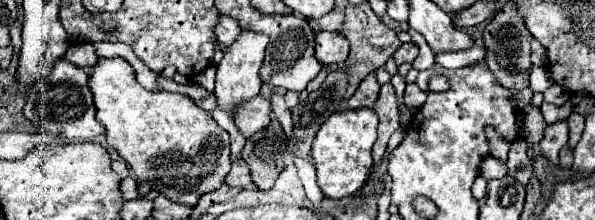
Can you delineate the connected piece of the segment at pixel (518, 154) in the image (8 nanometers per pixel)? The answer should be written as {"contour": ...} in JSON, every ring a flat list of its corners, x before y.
{"contour":[[518,139,510,145,508,159,508,175,512,175,514,179,518,179,522,185,528,183,528,179,532,177,532,159,526,155,526,141]]}

